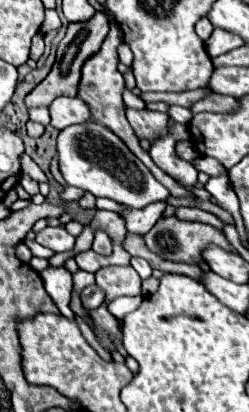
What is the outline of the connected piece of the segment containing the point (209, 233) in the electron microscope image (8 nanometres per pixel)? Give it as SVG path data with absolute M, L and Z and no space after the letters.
M162 216L154 228L142 236L146 246L158 254L160 258L164 260L172 260L172 262L186 262L186 264L208 264L202 256L202 252L208 248L208 244L216 244L228 252L232 252L232 246L228 242L228 238L224 236L222 230L210 226L210 224L204 224L204 222L186 222L186 220L178 220L176 216Z

